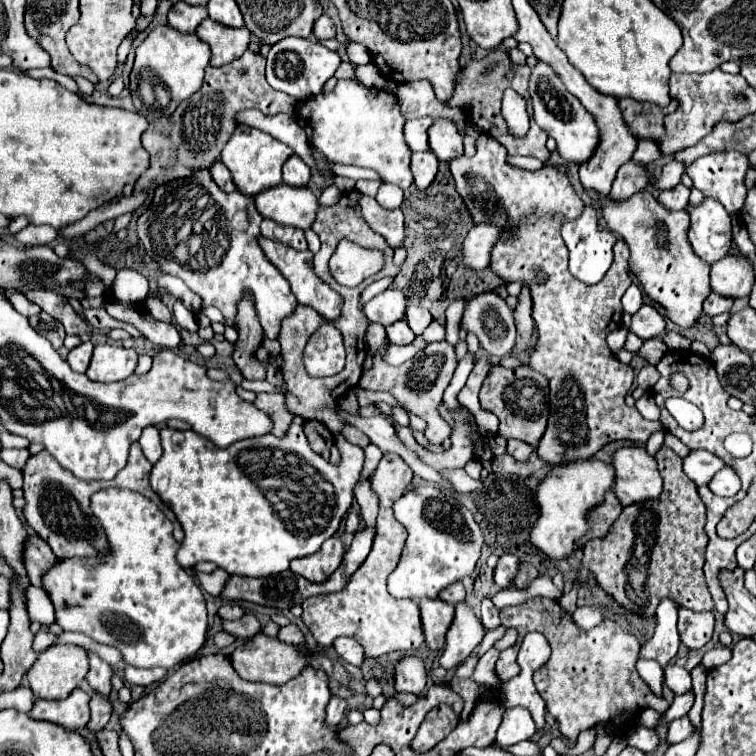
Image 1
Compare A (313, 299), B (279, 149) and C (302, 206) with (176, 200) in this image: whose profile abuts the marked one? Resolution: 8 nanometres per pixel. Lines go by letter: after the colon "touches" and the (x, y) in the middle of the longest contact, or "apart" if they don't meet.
A: touches (277, 270)
B: touches (244, 194)
C: touches (257, 209)

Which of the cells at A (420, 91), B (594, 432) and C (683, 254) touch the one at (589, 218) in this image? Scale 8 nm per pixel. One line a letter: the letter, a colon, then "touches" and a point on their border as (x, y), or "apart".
A: apart
B: touches (568, 252)
C: touches (612, 232)

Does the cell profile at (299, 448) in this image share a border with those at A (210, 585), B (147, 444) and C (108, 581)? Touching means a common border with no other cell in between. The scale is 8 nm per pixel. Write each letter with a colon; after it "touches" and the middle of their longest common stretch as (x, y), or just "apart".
A: touches (225, 570)
B: touches (161, 447)
C: touches (178, 560)

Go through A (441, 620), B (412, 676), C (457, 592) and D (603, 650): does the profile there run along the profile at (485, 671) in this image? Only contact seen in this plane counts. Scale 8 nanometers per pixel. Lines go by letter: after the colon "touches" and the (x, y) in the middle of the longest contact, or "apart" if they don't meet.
A: apart
B: apart
C: apart
D: touches (496, 660)

